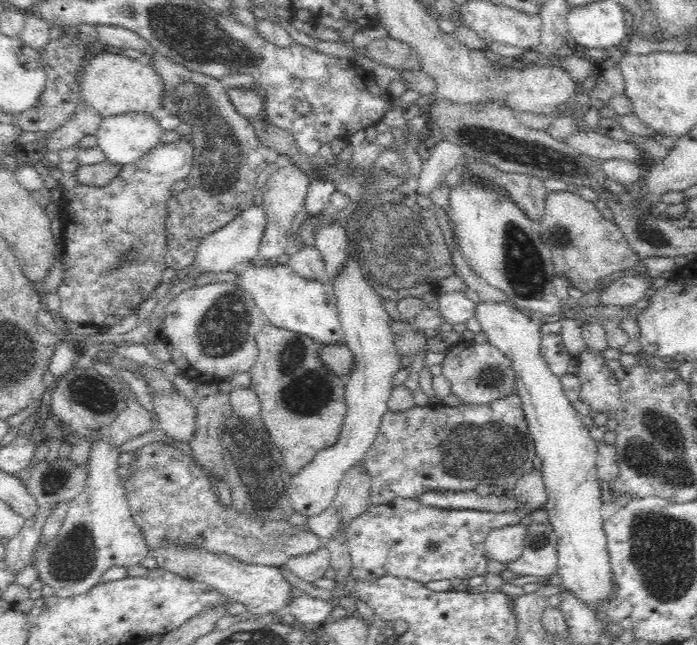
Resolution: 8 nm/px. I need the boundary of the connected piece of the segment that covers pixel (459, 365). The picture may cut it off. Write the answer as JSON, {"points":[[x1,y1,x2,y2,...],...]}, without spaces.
{"points":[[462,341,448,348,446,354,444,362,442,362,441,374,448,379,451,393,458,398,460,404,484,406,498,398,518,395,514,367,510,365,510,358,506,357,506,354,502,354,502,351,496,346,488,342,478,344,474,341]]}

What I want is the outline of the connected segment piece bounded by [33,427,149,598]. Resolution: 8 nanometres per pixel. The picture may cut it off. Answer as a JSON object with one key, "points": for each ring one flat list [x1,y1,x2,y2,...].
{"points":[[96,428,86,430,85,436,92,441,92,450,88,458,88,478,86,489,80,492,76,498,68,501,68,508,63,525,58,534,44,546,37,546,33,554,34,570,38,574,38,581,44,586,50,586,54,595,60,598,75,598,87,594,91,589,100,585,100,578,112,568,112,566,136,566,149,555,141,530,134,524,131,512,125,497,123,477,118,474,118,456,121,451,110,444,110,431,108,428]]}

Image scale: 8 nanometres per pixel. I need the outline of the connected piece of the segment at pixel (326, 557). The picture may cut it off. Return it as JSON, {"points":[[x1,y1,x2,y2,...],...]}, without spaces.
{"points":[[326,546,318,548,312,554,300,554,286,562,286,569,300,578,300,581,314,585,314,582,325,578,324,574,330,568,330,553]]}

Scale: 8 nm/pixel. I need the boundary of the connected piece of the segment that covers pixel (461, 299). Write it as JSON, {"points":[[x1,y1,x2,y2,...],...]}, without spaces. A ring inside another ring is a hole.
{"points":[[463,291,455,293,439,294,439,311,441,319,450,326,464,324,475,317,477,303,468,299]]}

